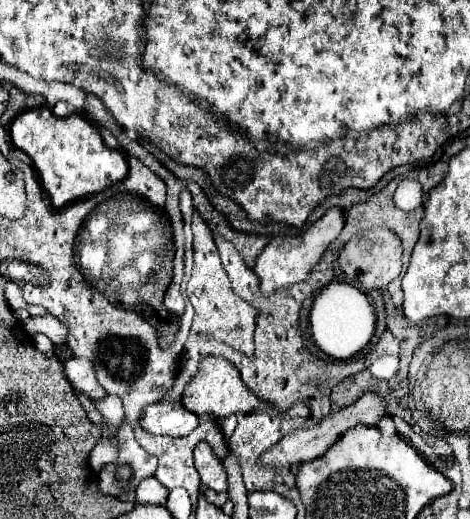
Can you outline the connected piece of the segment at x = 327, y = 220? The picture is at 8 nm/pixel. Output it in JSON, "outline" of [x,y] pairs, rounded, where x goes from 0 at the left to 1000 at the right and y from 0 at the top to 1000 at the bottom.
{"outline":[[[700,401],[666,435],[657,435],[649,447],[645,447],[645,462],[640,470],[623,474],[623,478],[602,478],[602,462],[598,459],[585,459],[577,462],[560,486],[551,489],[547,497],[547,509],[538,516],[538,524],[551,532],[555,539],[555,559],[560,566],[581,566],[585,559],[598,559],[598,555],[615,555],[640,539],[653,536],[653,528],[666,520],[666,513],[679,505],[683,489],[696,482],[696,474],[721,455],[726,439],[734,432],[734,416],[730,416],[730,405],[726,401]]]}

